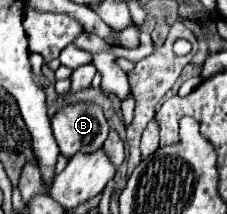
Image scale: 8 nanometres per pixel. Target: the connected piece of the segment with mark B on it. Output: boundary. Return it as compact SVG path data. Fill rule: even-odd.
M75 103L59 109L51 117L53 135L65 157L73 157L77 151L93 153L103 147L109 125L105 113L95 103Z

